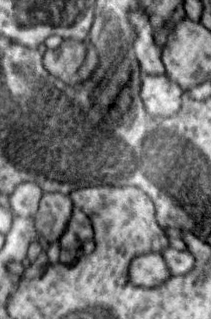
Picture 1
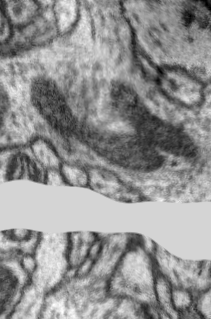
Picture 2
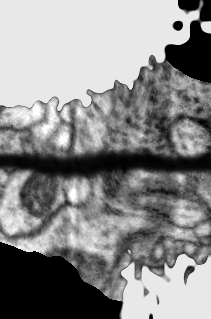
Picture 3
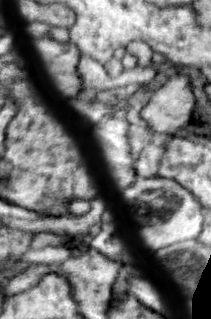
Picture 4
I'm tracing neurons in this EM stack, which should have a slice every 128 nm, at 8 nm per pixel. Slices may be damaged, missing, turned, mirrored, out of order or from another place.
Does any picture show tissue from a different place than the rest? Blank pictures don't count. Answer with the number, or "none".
none

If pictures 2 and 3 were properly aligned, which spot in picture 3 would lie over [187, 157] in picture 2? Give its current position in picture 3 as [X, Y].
[125, 118]

